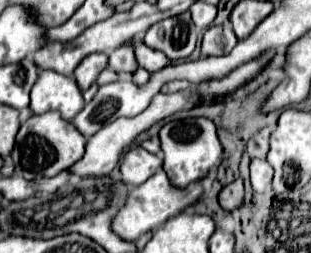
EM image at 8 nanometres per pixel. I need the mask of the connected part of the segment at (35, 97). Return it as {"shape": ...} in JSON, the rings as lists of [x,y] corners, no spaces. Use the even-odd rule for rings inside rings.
{"shape":[[[43,70],[31,90],[31,110],[35,114],[57,110],[63,118],[71,120],[83,110],[83,94],[73,76]]]}

